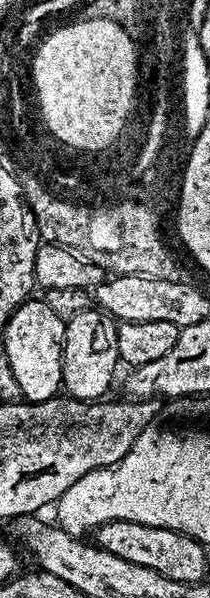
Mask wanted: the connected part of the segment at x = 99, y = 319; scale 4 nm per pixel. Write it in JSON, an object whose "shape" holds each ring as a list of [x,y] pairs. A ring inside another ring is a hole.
{"shape":[[[98,308],[83,309],[75,313],[66,322],[67,330],[63,336],[63,383],[62,388],[68,389],[70,396],[76,401],[94,402],[102,398],[103,393],[111,385],[115,377],[115,365],[120,364],[119,352],[117,351],[117,325],[112,318]]]}

